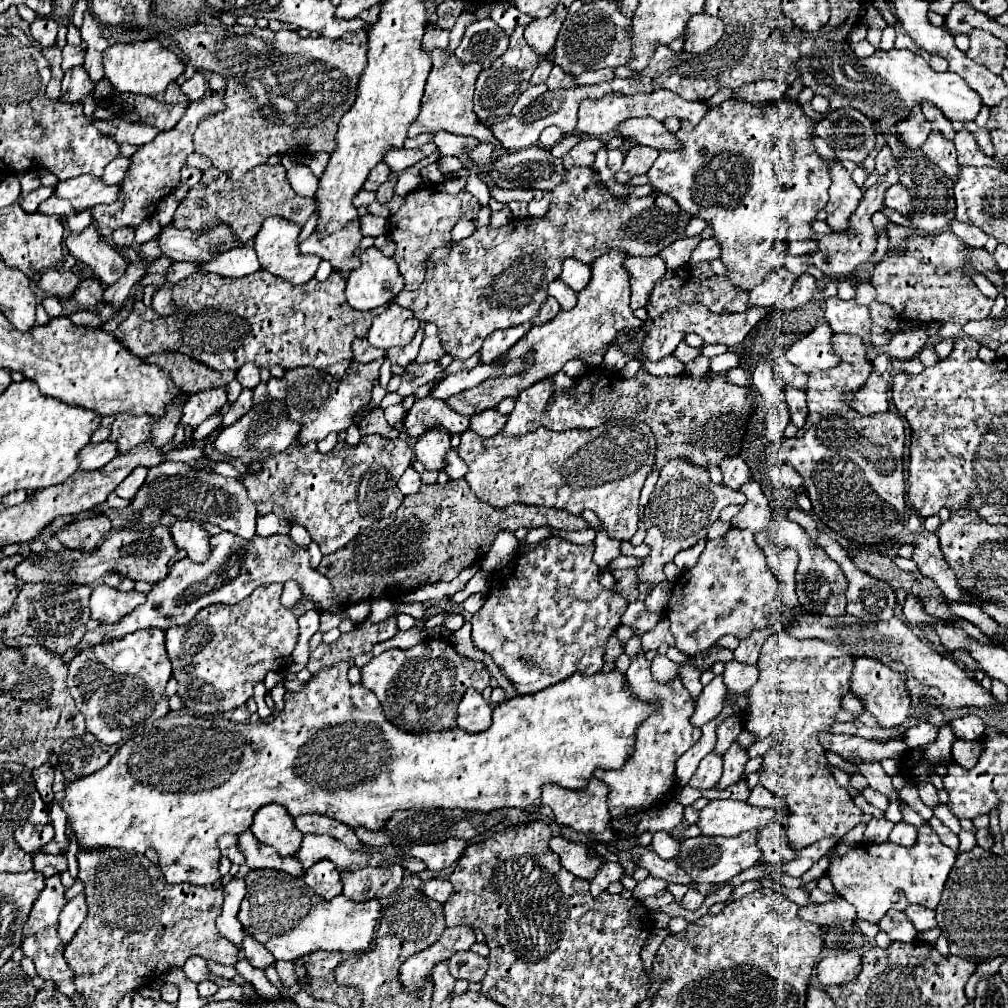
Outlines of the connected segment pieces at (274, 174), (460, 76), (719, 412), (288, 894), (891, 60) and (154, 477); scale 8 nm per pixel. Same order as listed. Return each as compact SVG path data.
M260 164L254 170L248 170L242 176L242 180L232 180L222 170L210 168L202 174L200 182L188 190L186 198L178 204L172 226L204 232L210 226L214 228L218 224L226 224L232 228L238 242L246 246L250 240L254 240L256 232L260 230L262 222L268 216L286 218L288 222L296 226L304 226L312 214L314 214L314 200L298 196L292 190L286 178L286 168L282 164L276 164L276 166Z
M434 50L432 52L432 70L430 76L426 80L426 90L424 90L424 98L422 98L422 110L420 116L414 120L414 124L408 130L408 136L418 136L422 132L436 132L436 130L446 130L452 134L462 134L462 136L474 136L480 142L492 142L494 144L494 152L500 156L504 154L504 148L498 146L496 138L492 136L490 130L486 130L484 126L478 126L476 120L476 112L474 112L474 104L472 104L472 96L474 96L474 82L478 78L478 74L482 72L482 66L476 62L470 64L462 64L456 54L450 54L446 50Z
M592 368L586 374L578 376L578 382L580 388L576 388L576 394L572 396L554 394L550 378L522 390L516 398L514 412L508 414L508 422L504 424L500 434L522 436L538 430L540 426L556 432L572 428L596 428L602 422L620 418L646 422L656 436L656 466L642 486L640 504L646 504L646 500L654 492L660 466L664 466L664 462L674 456L688 458L692 464L704 468L716 466L716 462L724 456L738 456L742 450L742 438L748 418L756 412L754 392L734 386L722 376L702 380L694 380L688 374L652 376L646 368L640 368L630 380L618 380L616 374L596 380L596 368Z
M250 870L246 876L248 894L242 900L238 920L244 928L254 928L254 938L270 950L276 960L296 960L316 950L366 952L374 938L382 916L378 898L368 902L352 902L342 894L324 900L304 884L302 878L292 878L276 870Z
M804 38L798 42L800 60L796 62L798 76L804 88L828 98L830 110L852 106L872 118L878 126L876 148L886 142L886 132L898 126L912 114L914 104L928 102L942 110L950 122L974 120L982 108L980 96L954 72L934 72L928 62L910 50L878 50L870 58L858 58L848 42Z
M162 462L148 468L148 478L136 496L130 500L128 508L134 514L144 512L150 506L158 506L164 514L172 514L182 520L212 522L222 530L238 534L242 538L252 538L256 532L256 506L250 502L244 484L238 478L224 478L216 472L194 470L184 462Z

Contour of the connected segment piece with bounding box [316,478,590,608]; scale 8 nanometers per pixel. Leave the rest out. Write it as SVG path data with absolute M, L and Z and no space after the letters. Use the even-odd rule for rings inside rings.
M464 478L462 480L448 480L446 484L422 484L420 492L406 496L404 502L400 504L400 508L396 512L392 512L388 518L376 522L372 528L358 534L342 550L336 550L336 552L324 556L316 570L320 574L328 576L328 580L332 582L332 594L340 602L342 608L348 608L348 606L362 602L362 600L374 600L374 598L394 600L394 598L400 598L408 592L414 592L426 584L434 584L440 580L444 580L444 582L454 580L466 564L470 564L472 560L480 560L490 550L494 534L498 530L512 530L514 532L520 526L524 526L524 528L548 526L548 528L566 530L566 532L590 528L590 524L582 516L568 514L560 508L536 508L536 506L524 504L524 506L504 506L504 510L496 510L496 508L484 504L482 500L478 500L472 494L472 490Z

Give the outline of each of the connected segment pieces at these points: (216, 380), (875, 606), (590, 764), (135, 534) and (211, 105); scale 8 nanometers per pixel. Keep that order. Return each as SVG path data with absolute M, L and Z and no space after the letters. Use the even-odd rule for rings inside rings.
M170 354L170 358L150 356L146 358L146 362L156 364L164 372L168 372L174 384L184 394L198 394L214 388L228 388L228 384L234 380L234 374L220 374L200 362L192 362L190 358L184 358L182 354Z
M816 528L816 540L818 544L826 550L828 556L832 556L832 560L836 560L842 568L844 568L844 574L848 578L848 588L846 588L846 598L848 598L848 606L846 606L846 612L860 618L860 620L870 620L870 622L880 622L880 620L890 620L894 616L894 608L896 608L896 594L894 590L884 582L884 580L878 580L878 578L872 578L870 574L864 574L862 570L858 570L848 558L846 558L846 552L844 548L832 540L828 534L824 534L822 528Z
M338 662L336 666L330 666L328 670L320 670L320 674L314 674L308 680L308 686L302 692L286 692L284 694L284 710L276 716L274 722L270 724L238 724L222 718L196 718L190 714L184 716L174 716L170 718L168 726L164 728L152 728L146 730L144 734L138 734L130 738L126 744L122 744L108 766L96 774L84 776L76 782L66 784L66 796L62 802L62 808L68 816L66 824L72 828L74 838L82 850L98 850L98 848L118 848L118 850L128 850L134 854L144 854L148 848L154 848L160 860L160 870L166 876L166 882L170 884L180 884L180 882L190 882L190 884L214 884L220 874L218 874L218 860L220 852L216 850L216 840L222 834L238 834L244 832L246 826L252 824L252 814L270 802L276 802L284 806L292 816L296 814L324 814L328 818L334 818L338 822L348 824L350 828L354 826L364 826L368 830L382 830L384 822L392 816L394 810L406 810L406 808L460 808L460 810L476 810L476 812L490 812L498 808L522 808L526 810L540 798L540 788L548 782L558 784L568 790L582 790L588 786L588 780L594 776L594 770L620 770L632 756L634 752L634 736L640 726L650 714L654 714L656 704L652 702L640 702L630 688L626 686L624 674L614 668L612 672L604 674L572 674L564 682L558 682L554 686L544 688L542 692L530 694L530 696L514 696L508 702L502 702L500 706L494 708L492 714L492 726L486 732L480 734L468 734L460 732L458 728L446 730L444 734L408 734L390 724L382 712L382 706L378 698L370 692L364 690L364 686L350 684L348 678L348 662ZM322 722L338 722L334 726L322 726Z
M164 524L152 526L152 528L142 528L142 530L130 530L130 528L120 528L120 530L110 530L106 534L106 540L86 552L86 550L70 550L64 548L62 552L54 552L54 550L46 550L46 552L38 552L38 554L30 554L26 556L14 570L16 576L24 582L42 582L42 584L50 584L50 582L74 582L74 584L84 584L84 586L92 586L96 584L102 576L110 574L110 572L118 572L124 574L128 578L142 580L142 582L158 582L168 574L168 564L170 560L178 554L178 548L172 540L170 528Z
M224 90L210 92L202 100L190 102L186 114L182 116L182 120L172 130L160 132L152 142L138 146L138 150L130 158L130 166L126 170L126 176L118 184L118 188L120 188L118 200L108 204L108 206L106 204L94 206L94 210L92 210L92 218L94 218L94 222L96 222L102 236L110 236L116 228L122 228L122 226L136 228L146 218L150 218L154 214L156 204L160 202L160 198L174 192L174 188L180 184L180 170L184 166L184 160L186 160L188 154L194 152L192 136L194 136L198 124L204 118L218 114L220 110L224 110Z

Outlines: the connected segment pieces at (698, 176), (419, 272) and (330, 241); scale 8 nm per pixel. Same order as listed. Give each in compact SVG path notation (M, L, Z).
M730 98L710 108L696 126L680 120L680 130L676 132L680 148L658 150L660 154L648 172L652 188L674 198L680 210L704 220L714 230L714 238L722 248L720 260L728 268L726 280L746 292L762 284L778 268L780 260L818 250L820 242L814 240L812 222L828 202L830 178L824 174L824 162L810 142L810 124L812 120L796 104L750 104Z
M424 186L404 196L404 204L400 206L400 210L388 218L390 236L396 244L396 252L392 258L396 260L396 264L400 266L400 274L404 276L404 282L406 282L404 290L416 290L422 284L424 258L428 258L428 254L434 248L450 242L450 228L460 218L472 220L476 218L478 210L480 210L480 202L468 190L462 190L458 194L448 194L448 192L442 192L438 186Z
M352 220L342 230L332 232L328 236L316 238L312 234L308 240L304 240L300 244L300 252L328 260L336 272L348 274L348 272L356 270L356 266L360 264L360 260L354 256L360 240L362 240L360 224L358 224L358 220Z

